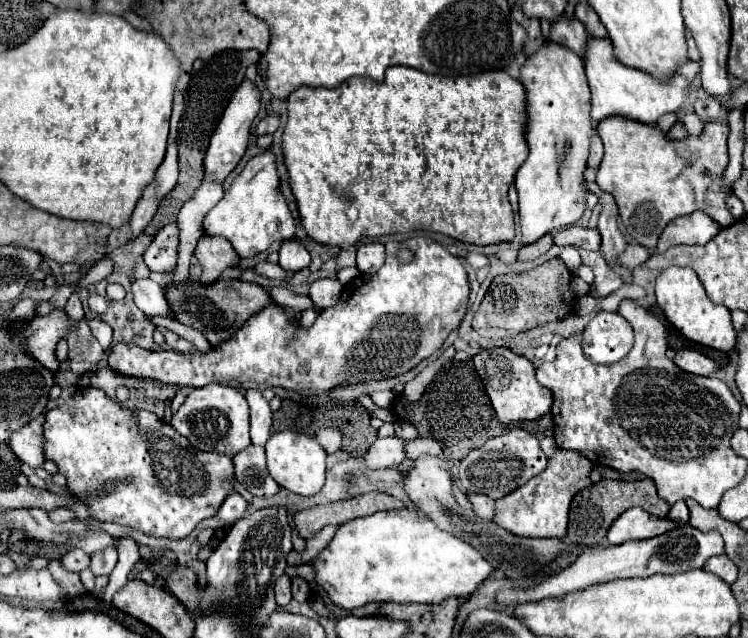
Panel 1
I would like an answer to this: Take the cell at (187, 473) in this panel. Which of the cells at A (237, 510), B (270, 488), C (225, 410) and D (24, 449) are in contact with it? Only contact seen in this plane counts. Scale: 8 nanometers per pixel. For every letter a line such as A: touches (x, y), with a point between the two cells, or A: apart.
A: touches (223, 500)
B: touches (233, 466)
C: touches (196, 447)
D: touches (43, 438)

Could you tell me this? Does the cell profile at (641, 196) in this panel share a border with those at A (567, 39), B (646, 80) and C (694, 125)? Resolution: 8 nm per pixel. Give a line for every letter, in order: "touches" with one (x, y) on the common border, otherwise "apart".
A: apart
B: touches (629, 117)
C: touches (700, 133)

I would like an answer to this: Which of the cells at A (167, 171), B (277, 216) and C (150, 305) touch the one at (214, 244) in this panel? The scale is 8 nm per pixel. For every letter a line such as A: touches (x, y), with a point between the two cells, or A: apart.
A: apart
B: touches (225, 239)
C: apart

